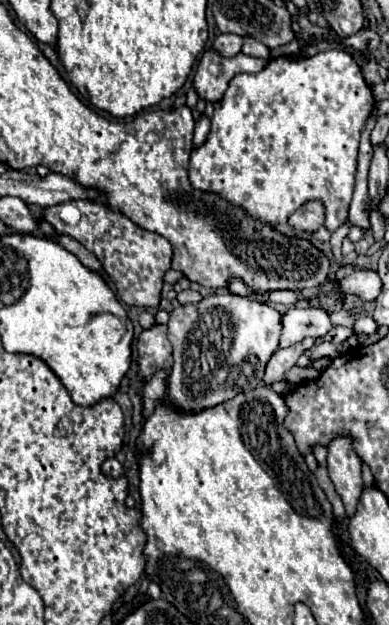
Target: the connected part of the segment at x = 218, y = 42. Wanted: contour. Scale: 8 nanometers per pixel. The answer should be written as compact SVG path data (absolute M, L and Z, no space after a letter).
M220 34L220 36L216 36L212 48L214 48L214 52L220 54L222 58L232 58L232 56L236 56L236 54L240 52L242 40L244 40L244 38L236 36L236 34Z

